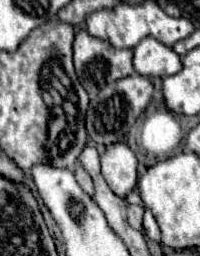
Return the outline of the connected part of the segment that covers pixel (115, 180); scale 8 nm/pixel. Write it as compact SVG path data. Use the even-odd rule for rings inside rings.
M113 144L101 156L101 174L109 188L125 198L137 186L137 158L127 144Z

